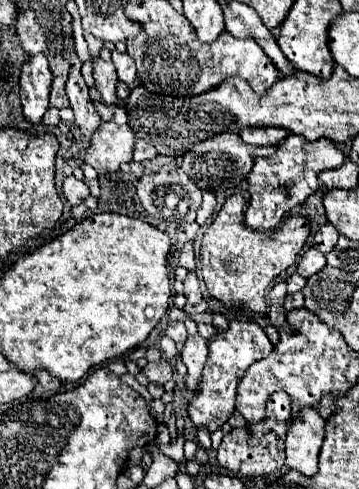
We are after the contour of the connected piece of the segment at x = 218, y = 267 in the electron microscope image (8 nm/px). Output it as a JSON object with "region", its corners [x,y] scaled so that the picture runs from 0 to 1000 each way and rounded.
{"region":[[[641,399],[585,464],[563,485],[563,517],[557,542],[574,587],[591,607],[613,611],[635,628],[652,620],[685,628],[708,640],[741,636],[741,595],[752,579],[813,546],[864,481],[864,452],[841,440],[808,440],[786,464],[758,468],[752,476],[713,476],[691,460],[680,460],[680,403]]]}

